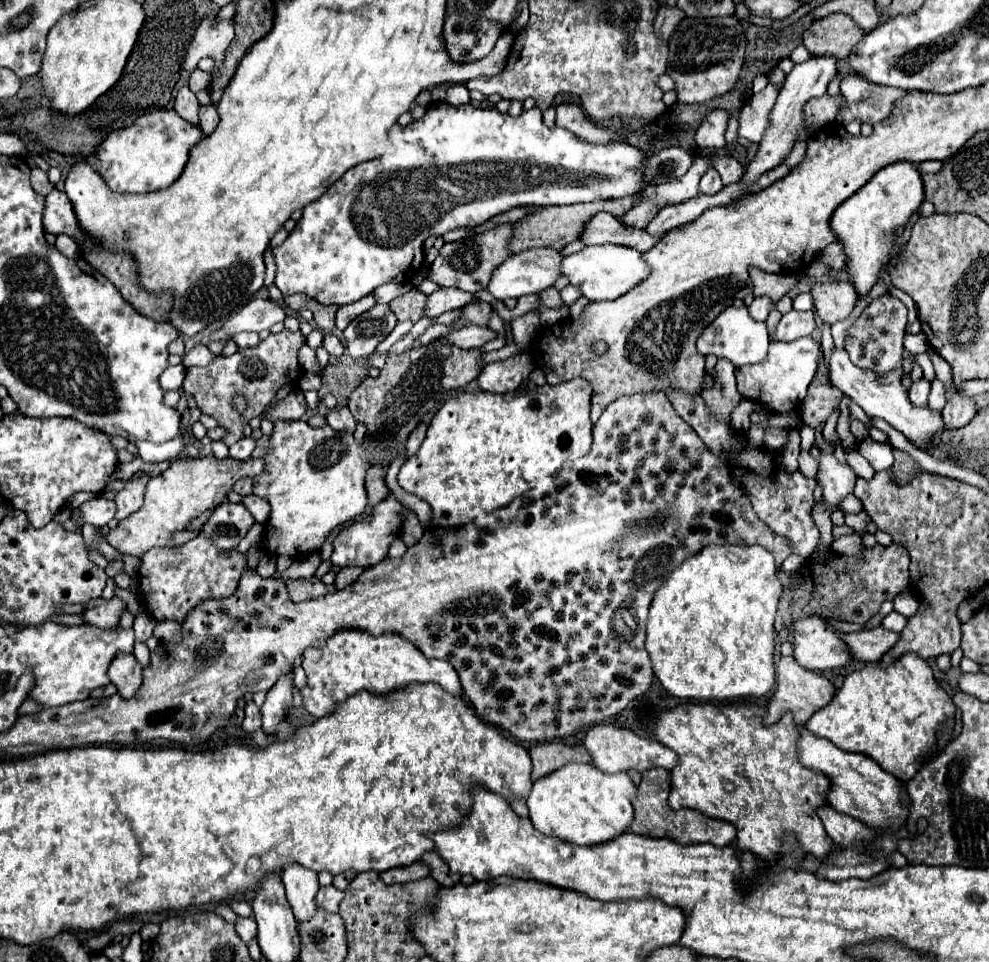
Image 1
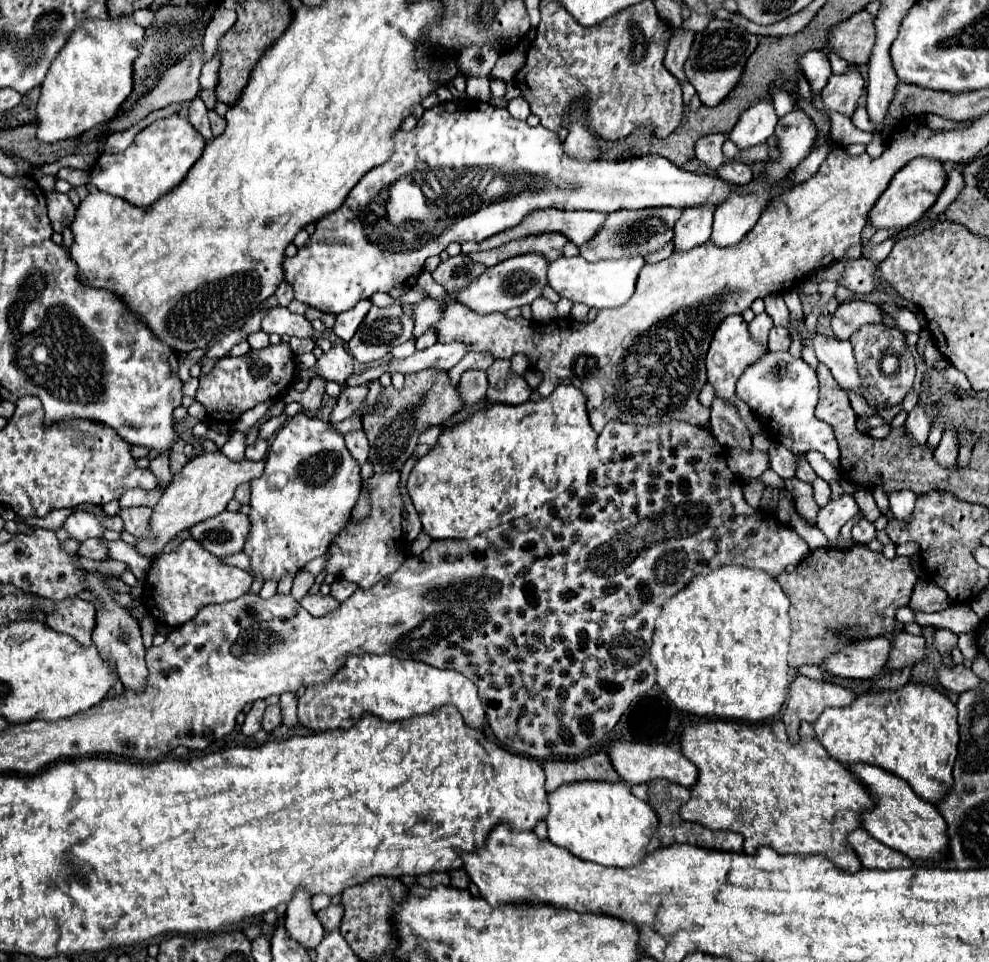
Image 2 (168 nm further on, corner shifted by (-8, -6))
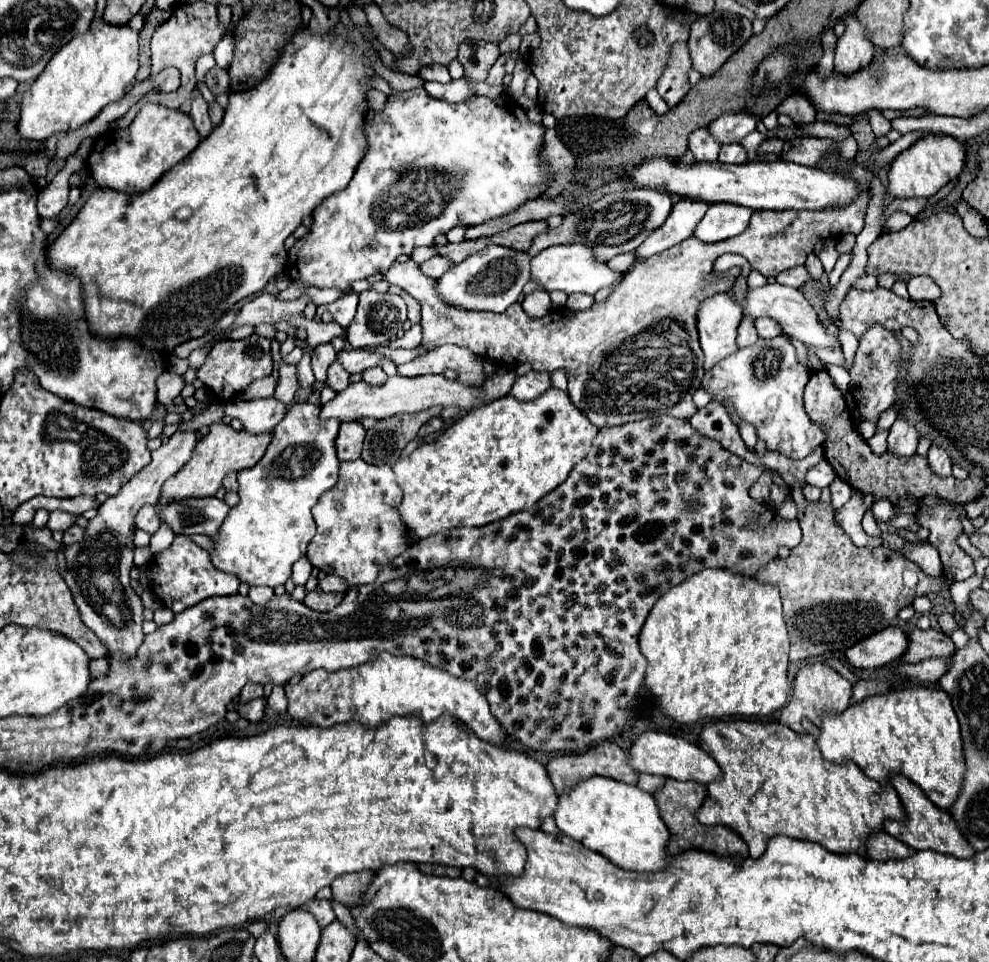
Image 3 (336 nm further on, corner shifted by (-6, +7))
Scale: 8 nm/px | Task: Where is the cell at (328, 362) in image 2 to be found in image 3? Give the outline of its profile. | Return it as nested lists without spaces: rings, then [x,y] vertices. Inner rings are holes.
[[[338,359],[330,365],[330,369],[328,369],[328,385],[334,389],[334,391],[342,391],[342,389],[346,389],[348,387],[348,377],[350,377],[350,373],[338,363]]]

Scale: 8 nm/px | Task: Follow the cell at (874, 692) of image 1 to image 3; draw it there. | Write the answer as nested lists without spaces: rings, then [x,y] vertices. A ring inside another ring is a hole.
[[[924,685],[890,689],[888,693],[866,697],[864,701],[850,705],[842,713],[824,713],[818,727],[818,747],[824,759],[834,763],[854,761],[862,771],[866,771],[866,775],[882,783],[888,783],[894,773],[900,773],[914,781],[926,793],[926,797],[942,809],[948,809],[952,801],[956,801],[966,771],[960,725],[952,709],[950,695],[942,689],[930,689]]]

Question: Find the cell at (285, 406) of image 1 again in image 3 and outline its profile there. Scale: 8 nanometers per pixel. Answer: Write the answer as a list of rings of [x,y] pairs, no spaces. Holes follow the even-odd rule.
[[[330,343],[318,345],[314,349],[314,353],[312,353],[312,371],[314,371],[316,381],[320,381],[320,383],[326,381],[326,371],[328,371],[328,367],[334,359],[336,359],[336,351]]]

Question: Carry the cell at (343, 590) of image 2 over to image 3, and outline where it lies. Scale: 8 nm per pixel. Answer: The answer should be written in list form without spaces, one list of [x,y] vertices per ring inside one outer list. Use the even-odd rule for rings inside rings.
[[[326,575],[324,579],[320,579],[318,585],[322,591],[334,591],[334,593],[344,593],[348,589],[348,583],[338,575]]]

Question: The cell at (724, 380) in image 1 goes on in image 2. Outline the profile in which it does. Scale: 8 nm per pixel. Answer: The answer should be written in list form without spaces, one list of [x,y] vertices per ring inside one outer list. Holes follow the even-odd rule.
[[[718,398],[712,404],[712,418],[710,418],[710,428],[714,438],[726,446],[726,448],[742,448],[742,450],[750,450],[752,442],[748,436],[748,430],[744,426],[744,422],[740,420],[738,412],[730,406],[720,402]]]

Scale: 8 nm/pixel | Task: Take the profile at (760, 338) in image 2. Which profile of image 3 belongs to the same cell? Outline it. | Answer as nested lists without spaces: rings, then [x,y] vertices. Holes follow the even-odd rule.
[[[744,315],[740,329],[738,329],[738,347],[748,347],[758,339],[758,331],[754,327],[754,317],[752,315]]]

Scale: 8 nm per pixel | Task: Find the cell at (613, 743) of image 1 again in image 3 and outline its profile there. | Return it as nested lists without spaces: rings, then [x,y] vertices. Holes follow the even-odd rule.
[[[646,731],[636,737],[632,747],[628,749],[630,755],[630,767],[636,769],[638,773],[652,773],[652,775],[662,775],[662,777],[672,777],[678,781],[698,781],[702,785],[708,785],[710,781],[720,777],[720,767],[718,763],[702,751],[698,745],[688,743],[680,737],[660,733],[660,731]]]

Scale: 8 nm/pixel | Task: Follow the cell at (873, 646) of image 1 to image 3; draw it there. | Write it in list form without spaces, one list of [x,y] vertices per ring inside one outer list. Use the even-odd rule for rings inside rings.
[[[912,629],[908,633],[908,649],[900,657],[902,663],[918,663],[930,657],[948,657],[956,651],[950,637],[934,629]]]

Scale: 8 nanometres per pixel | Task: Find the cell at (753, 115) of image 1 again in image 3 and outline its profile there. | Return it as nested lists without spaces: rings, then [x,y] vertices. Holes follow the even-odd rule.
[[[746,111],[738,113],[724,113],[714,121],[714,125],[708,125],[712,135],[722,143],[738,143],[742,137],[752,133],[756,129],[758,117]]]

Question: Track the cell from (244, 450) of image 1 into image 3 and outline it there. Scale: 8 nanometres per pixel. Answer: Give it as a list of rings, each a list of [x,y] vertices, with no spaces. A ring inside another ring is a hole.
[[[274,397],[254,401],[232,401],[226,403],[224,413],[240,419],[248,433],[258,435],[258,433],[270,433],[276,427],[276,423],[286,413],[286,405],[276,401]]]

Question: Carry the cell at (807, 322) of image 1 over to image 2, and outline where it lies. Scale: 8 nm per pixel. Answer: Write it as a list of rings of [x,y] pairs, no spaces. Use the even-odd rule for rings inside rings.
[[[774,326],[770,330],[770,338],[768,338],[768,350],[770,352],[778,352],[778,350],[788,350],[790,346],[790,332],[784,326]]]

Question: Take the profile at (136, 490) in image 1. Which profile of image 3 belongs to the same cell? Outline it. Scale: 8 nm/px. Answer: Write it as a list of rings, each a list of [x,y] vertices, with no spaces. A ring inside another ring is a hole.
[[[144,505],[138,515],[136,515],[136,527],[146,531],[146,533],[156,533],[158,527],[160,527],[160,517],[158,517],[158,511],[154,505]]]

